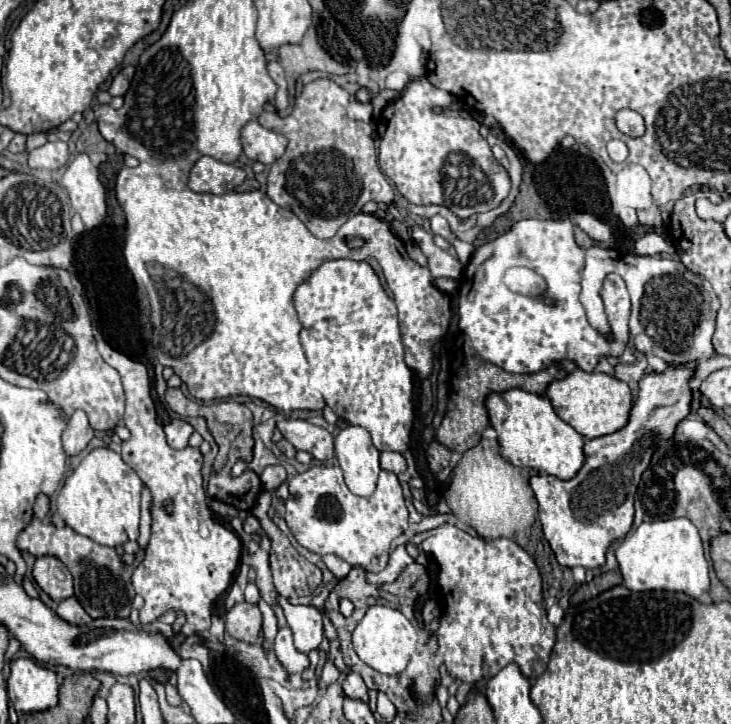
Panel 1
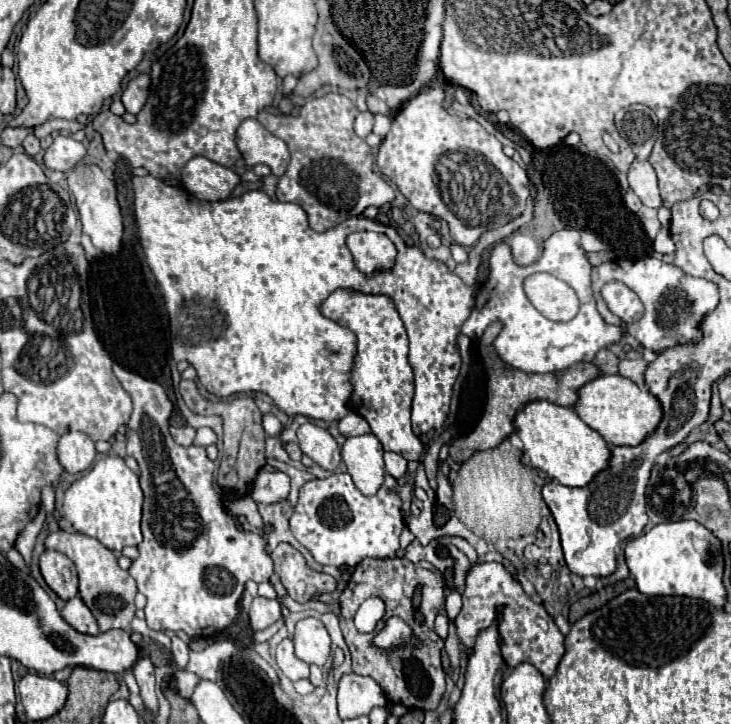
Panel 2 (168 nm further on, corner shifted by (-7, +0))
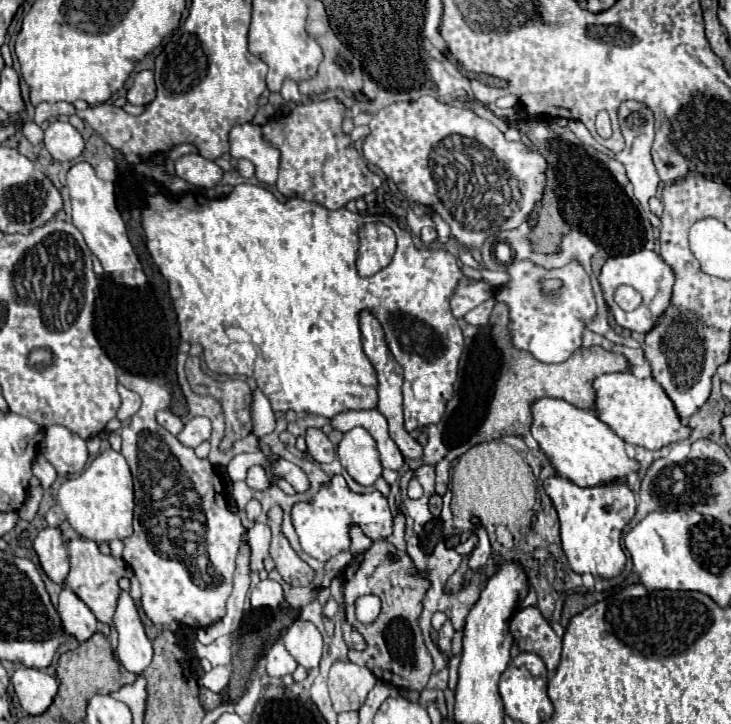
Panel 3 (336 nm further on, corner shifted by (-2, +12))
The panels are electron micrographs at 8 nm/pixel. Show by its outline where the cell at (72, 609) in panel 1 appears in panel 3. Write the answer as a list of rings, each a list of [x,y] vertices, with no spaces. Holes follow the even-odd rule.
[[[64,588],[60,594],[58,614],[60,614],[66,634],[80,644],[98,630],[96,616],[70,588]]]

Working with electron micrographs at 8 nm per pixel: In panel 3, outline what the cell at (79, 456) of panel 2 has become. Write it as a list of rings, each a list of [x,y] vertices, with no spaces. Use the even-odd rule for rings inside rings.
[[[48,426],[44,430],[42,452],[60,476],[80,472],[88,460],[86,442],[64,426]]]

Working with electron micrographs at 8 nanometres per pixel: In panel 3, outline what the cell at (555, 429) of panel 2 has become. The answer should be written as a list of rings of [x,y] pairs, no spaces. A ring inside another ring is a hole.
[[[542,398],[532,406],[532,436],[542,446],[542,452],[552,460],[558,474],[572,480],[576,486],[606,486],[610,482],[626,482],[630,474],[636,474],[640,464],[626,454],[624,440],[604,424],[594,412],[576,408],[564,400]]]

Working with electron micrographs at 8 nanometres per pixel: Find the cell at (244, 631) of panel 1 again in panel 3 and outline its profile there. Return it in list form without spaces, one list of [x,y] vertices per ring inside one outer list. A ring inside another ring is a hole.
[[[270,578],[262,580],[254,590],[252,590],[252,608],[276,608],[280,606],[280,602],[284,600],[284,592],[282,586]]]

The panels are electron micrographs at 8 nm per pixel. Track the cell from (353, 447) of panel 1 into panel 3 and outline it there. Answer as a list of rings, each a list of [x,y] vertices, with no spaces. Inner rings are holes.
[[[354,428],[344,434],[338,444],[338,458],[344,470],[362,486],[374,486],[382,476],[376,442],[364,428]]]

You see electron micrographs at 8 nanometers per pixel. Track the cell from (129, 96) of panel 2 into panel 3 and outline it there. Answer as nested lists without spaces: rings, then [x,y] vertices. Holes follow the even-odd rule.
[[[142,70],[136,74],[130,90],[128,90],[128,102],[146,106],[156,98],[156,84],[154,84],[154,72]]]

